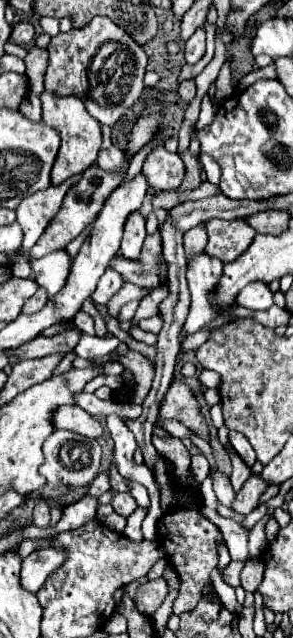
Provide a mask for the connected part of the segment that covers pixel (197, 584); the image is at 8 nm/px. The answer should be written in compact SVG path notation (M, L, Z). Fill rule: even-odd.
M187 503L179 509L173 509L173 513L165 513L157 523L157 541L163 545L167 561L173 563L173 567L181 579L179 597L173 605L175 615L195 609L195 605L199 603L199 593L203 593L203 585L207 585L209 575L211 575L213 567L217 565L215 537L219 537L221 531L211 521L207 521L199 511L201 511L199 505Z

